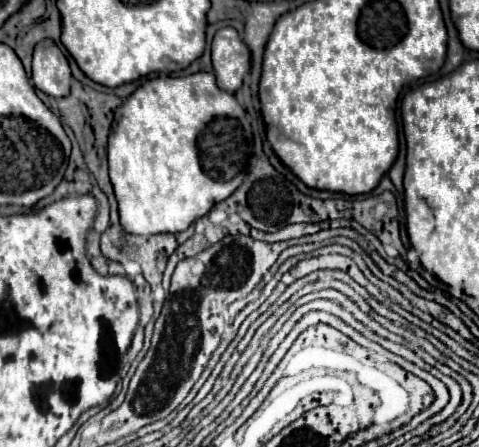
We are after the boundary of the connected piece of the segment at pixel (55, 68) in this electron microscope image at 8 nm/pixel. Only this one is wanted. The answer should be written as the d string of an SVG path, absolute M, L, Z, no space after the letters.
M42 40L34 48L32 58L32 82L44 94L54 98L68 96L70 92L70 66L66 56L52 40Z

